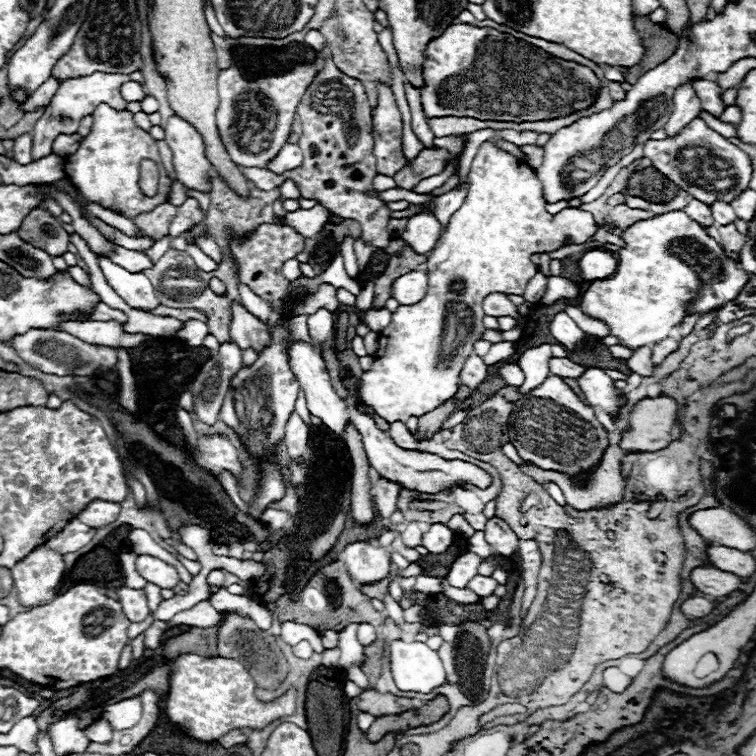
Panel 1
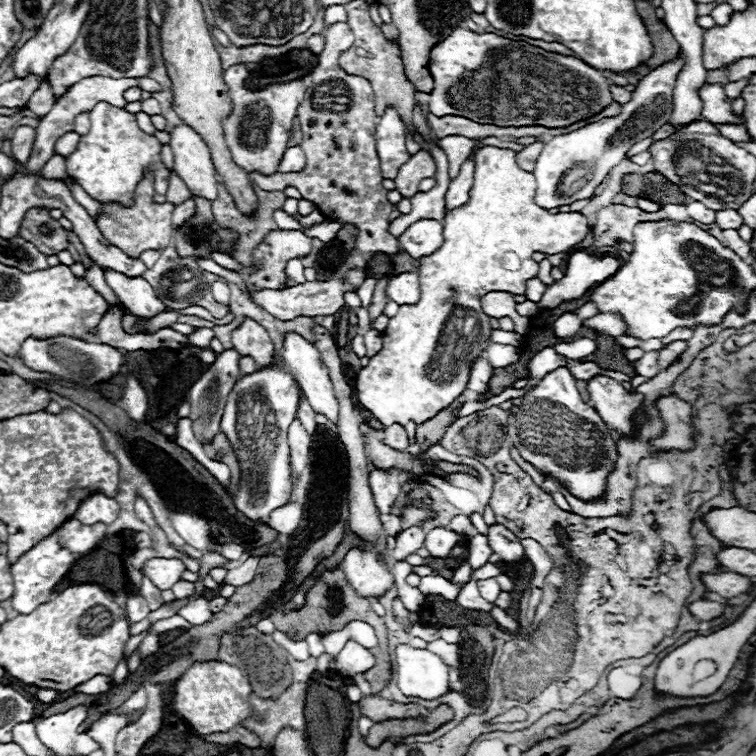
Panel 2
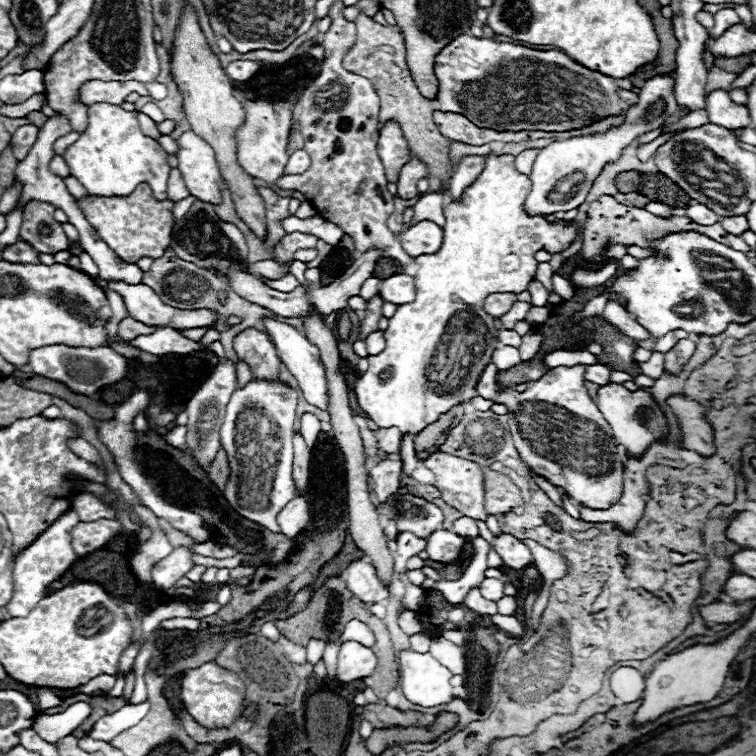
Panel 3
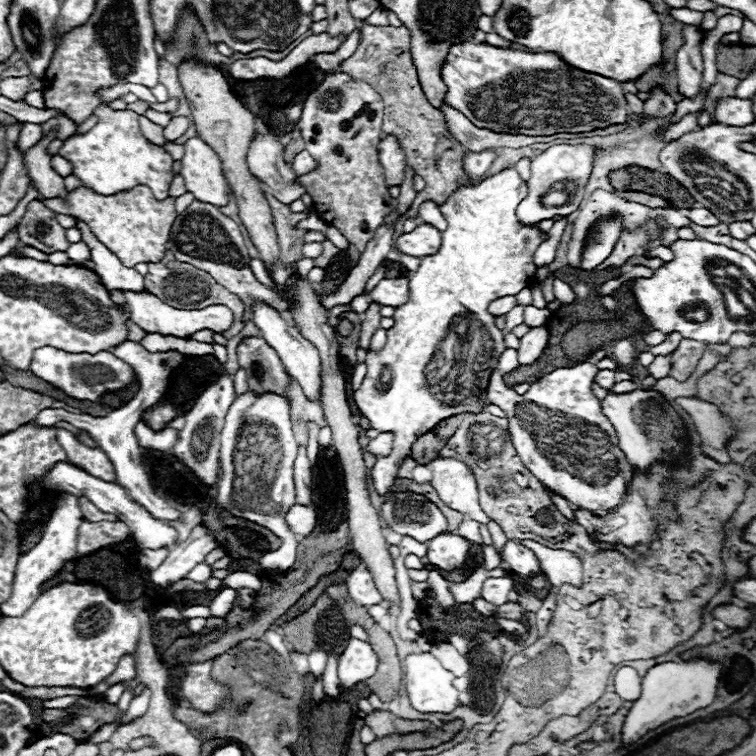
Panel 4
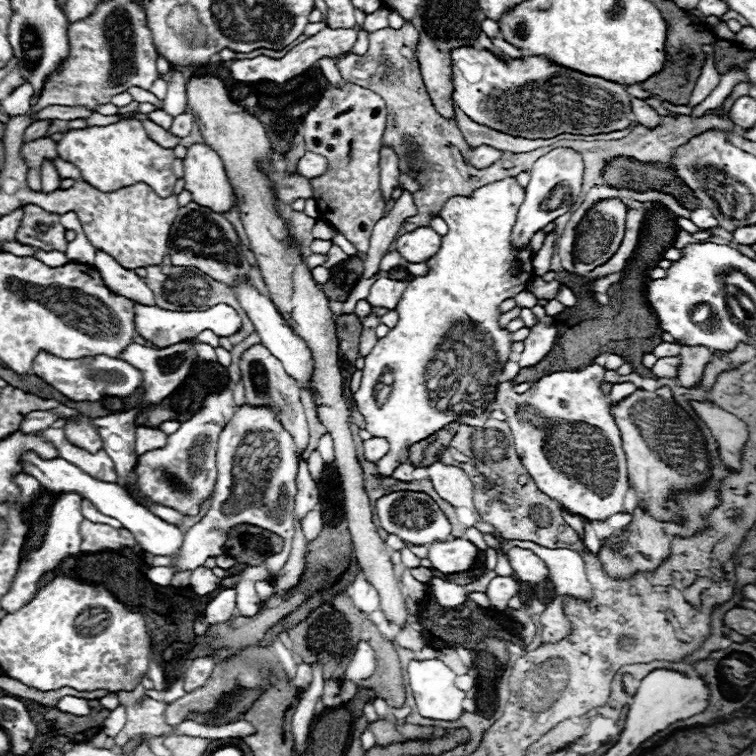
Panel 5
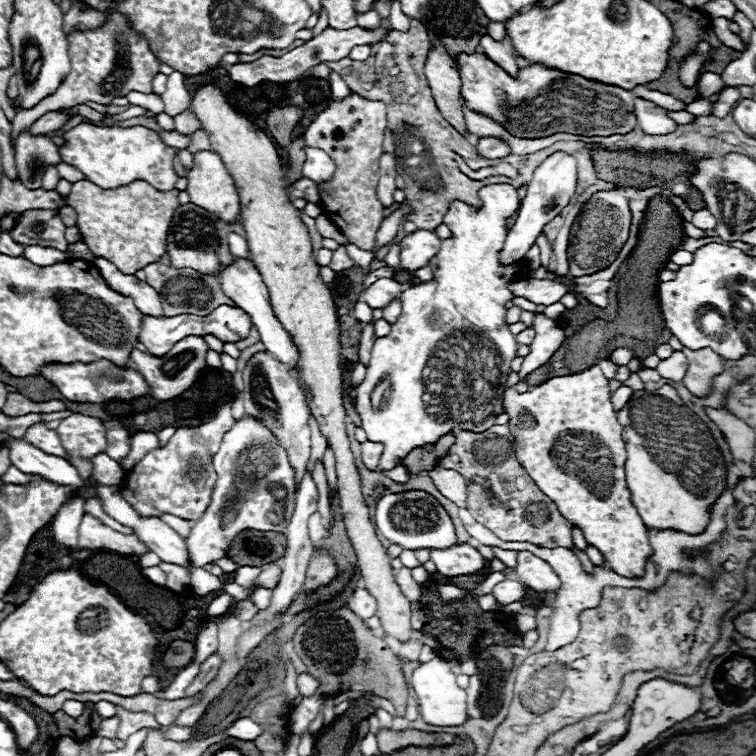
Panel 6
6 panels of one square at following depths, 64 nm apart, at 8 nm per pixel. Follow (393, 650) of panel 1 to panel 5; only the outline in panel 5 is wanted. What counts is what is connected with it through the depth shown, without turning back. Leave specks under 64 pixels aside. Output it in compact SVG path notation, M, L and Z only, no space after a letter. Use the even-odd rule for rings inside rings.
M438 658L432 660L412 660L406 668L408 674L408 686L414 694L416 700L416 710L420 712L420 716L424 718L432 718L432 720L458 720L464 712L462 708L462 700L466 698L466 694L456 688L454 678L456 674Z

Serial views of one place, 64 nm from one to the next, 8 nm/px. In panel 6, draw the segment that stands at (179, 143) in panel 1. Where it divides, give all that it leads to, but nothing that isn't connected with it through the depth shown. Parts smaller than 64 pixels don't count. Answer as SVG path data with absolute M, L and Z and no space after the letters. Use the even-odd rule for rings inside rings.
M198 152L194 156L194 166L192 170L186 174L188 178L188 188L186 192L190 194L190 202L208 210L210 214L214 214L218 220L230 224L234 220L240 220L240 196L238 190L234 186L232 176L228 174L222 158L214 152Z

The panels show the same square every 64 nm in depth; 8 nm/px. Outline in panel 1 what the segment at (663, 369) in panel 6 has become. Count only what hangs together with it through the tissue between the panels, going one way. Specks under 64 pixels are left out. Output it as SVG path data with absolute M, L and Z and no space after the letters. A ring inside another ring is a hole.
M648 346L636 350L636 354L632 358L626 360L628 368L640 376L650 376L654 372L654 364L652 364L652 350Z

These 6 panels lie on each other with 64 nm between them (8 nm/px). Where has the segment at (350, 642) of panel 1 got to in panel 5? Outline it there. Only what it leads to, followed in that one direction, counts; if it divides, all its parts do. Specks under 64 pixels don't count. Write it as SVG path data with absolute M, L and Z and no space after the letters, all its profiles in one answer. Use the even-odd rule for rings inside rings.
M360 642L354 656L352 656L352 662L348 664L348 670L346 670L346 684L344 684L344 694L356 694L356 684L368 676L372 676L376 668L376 662L374 662L374 652L372 648L366 644L366 642Z

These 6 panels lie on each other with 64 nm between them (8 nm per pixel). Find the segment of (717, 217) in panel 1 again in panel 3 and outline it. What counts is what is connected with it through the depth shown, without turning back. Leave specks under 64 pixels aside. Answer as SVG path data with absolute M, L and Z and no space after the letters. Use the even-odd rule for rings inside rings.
M734 216L734 218L720 218L720 224L724 226L726 232L734 234L734 236L742 236L750 226L748 220L744 216Z

